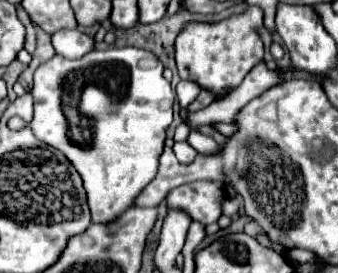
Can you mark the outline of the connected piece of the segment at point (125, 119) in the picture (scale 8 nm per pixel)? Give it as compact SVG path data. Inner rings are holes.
M108 47L100 51L94 49L76 61L54 55L34 73L34 87L30 91L34 97L34 119L30 127L40 141L62 151L80 173L84 189L88 193L92 223L108 225L116 221L126 209L136 203L140 191L156 177L166 129L172 123L172 105L176 101L176 93L172 93L170 83L162 77L162 69L164 65L150 51L138 47ZM72 103L78 105L80 115L90 119L92 133L82 133L82 139L74 139L68 131L70 123L66 117L66 107Z

